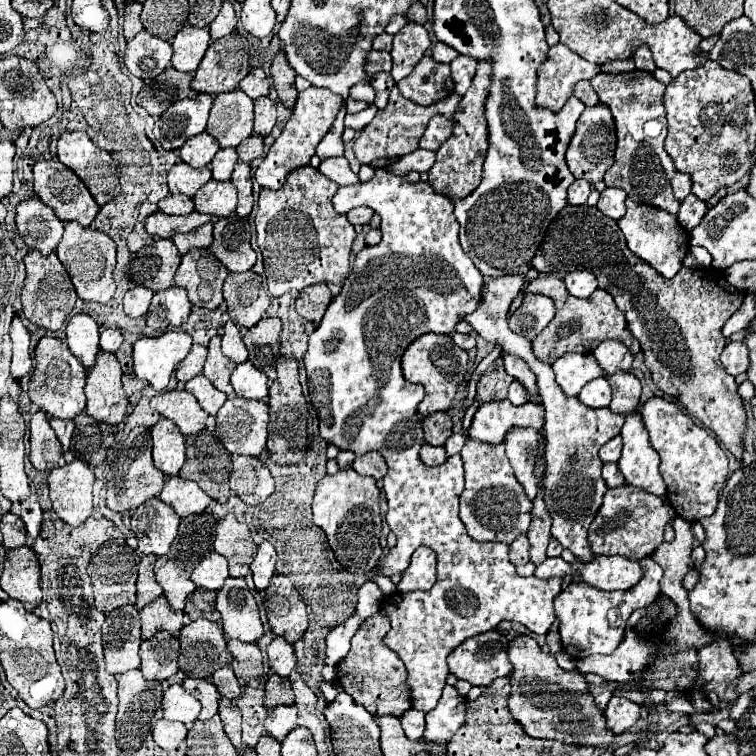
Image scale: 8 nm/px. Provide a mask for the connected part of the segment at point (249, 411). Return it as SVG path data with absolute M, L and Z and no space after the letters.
M230 398L216 414L216 438L230 454L258 456L266 446L268 404L262 400Z

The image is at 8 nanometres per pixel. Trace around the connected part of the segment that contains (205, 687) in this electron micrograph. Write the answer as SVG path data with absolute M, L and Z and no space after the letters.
M186 678L186 692L190 692L202 704L202 712L200 712L198 720L208 720L210 716L216 714L216 710L218 710L218 698L220 696L218 696L218 690L214 688L212 682Z

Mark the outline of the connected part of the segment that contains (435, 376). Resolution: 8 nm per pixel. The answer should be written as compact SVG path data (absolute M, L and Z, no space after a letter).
M426 332L420 338L416 338L402 354L402 374L408 382L418 382L424 386L426 396L418 404L418 414L428 416L434 412L444 412L450 408L454 394L458 390L458 384L462 382L460 374L466 374L468 370L468 354L458 348L448 334L434 334Z

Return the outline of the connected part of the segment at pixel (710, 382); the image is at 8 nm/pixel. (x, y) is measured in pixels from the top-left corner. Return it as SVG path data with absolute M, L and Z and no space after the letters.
M568 204L550 224L550 228L542 240L542 246L536 254L538 256L534 256L534 260L532 260L532 268L536 268L538 272L564 276L572 270L588 270L598 278L598 286L614 298L618 310L624 312L624 316L626 316L632 336L640 342L642 354L644 354L644 364L652 372L654 384L664 394L676 396L680 400L680 404L692 416L696 416L706 428L710 428L718 436L718 440L724 444L724 448L730 450L740 460L742 450L744 450L742 434L746 428L746 412L744 412L744 402L736 392L734 376L730 376L724 370L724 366L720 362L720 354L726 346L726 338L722 336L722 326L740 308L740 304L744 300L744 292L730 286L724 280L726 278L724 272L718 272L716 268L690 270L684 266L674 278L666 280L654 268L646 266L646 262L638 260L630 252L630 248L626 248L622 230L618 228L618 224L612 218L604 216L598 208L590 208L586 204L584 206Z

